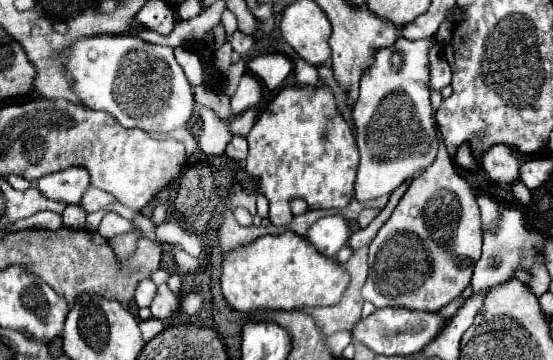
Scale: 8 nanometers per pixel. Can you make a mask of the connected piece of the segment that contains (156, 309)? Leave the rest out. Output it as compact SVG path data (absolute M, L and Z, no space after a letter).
M161 285L159 287L159 293L157 297L153 299L153 305L151 305L151 313L155 319L161 319L161 321L171 321L173 315L177 313L177 303L179 303L179 297L175 297L167 285Z

